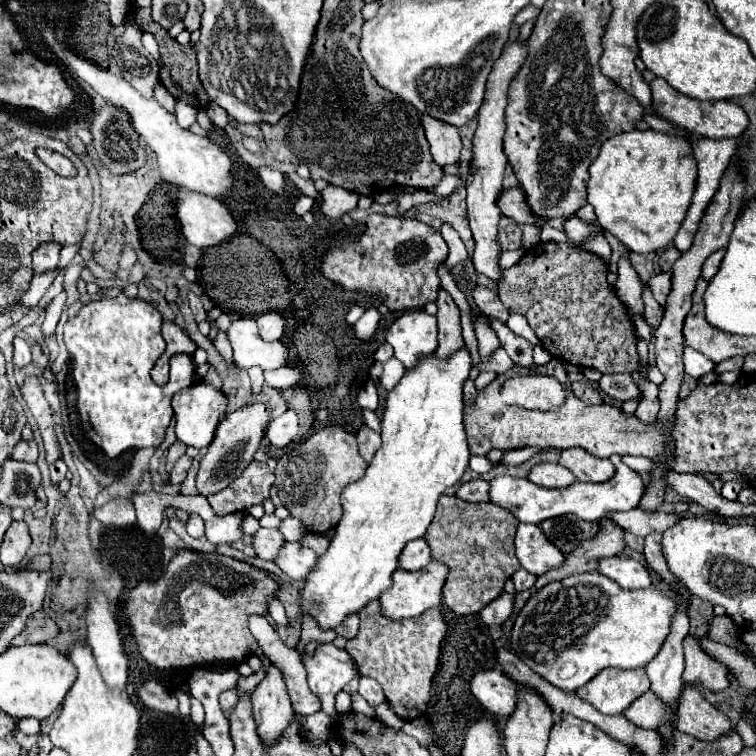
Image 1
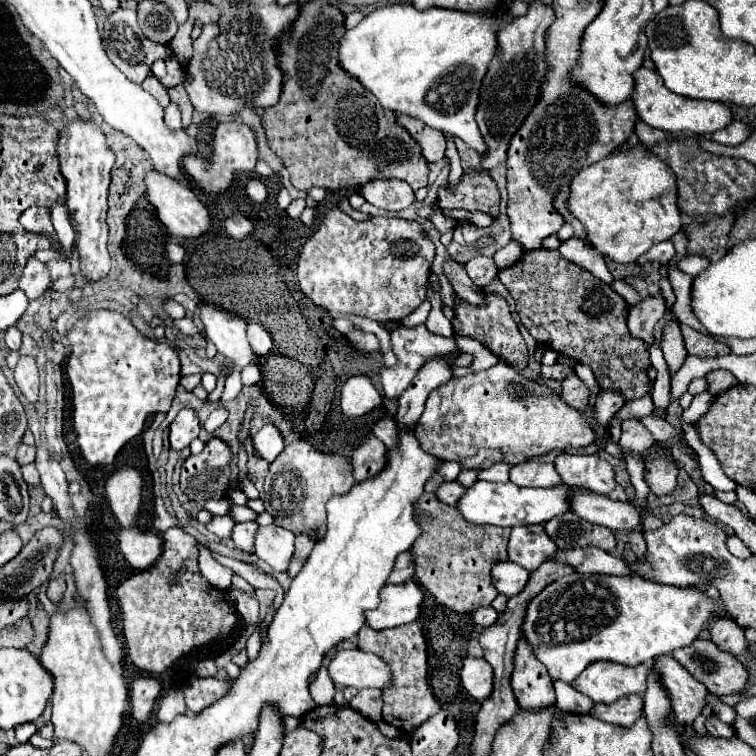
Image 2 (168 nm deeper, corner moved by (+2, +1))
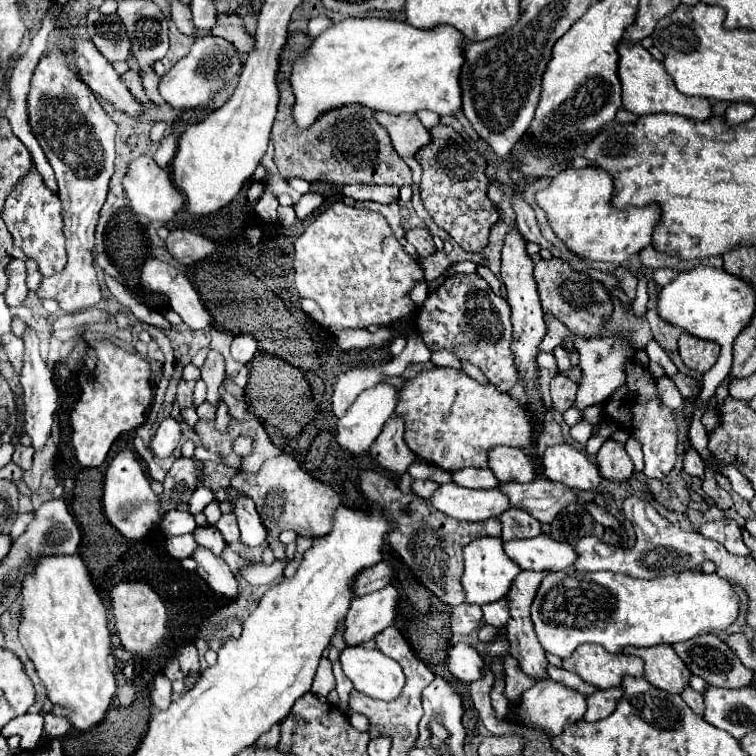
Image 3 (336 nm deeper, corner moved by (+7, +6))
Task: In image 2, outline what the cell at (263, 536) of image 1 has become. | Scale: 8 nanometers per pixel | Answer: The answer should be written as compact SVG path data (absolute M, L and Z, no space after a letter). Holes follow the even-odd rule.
M248 521L248 523L238 523L234 529L232 529L232 541L236 545L238 551L244 551L244 553L254 553L254 535L256 535L256 529L258 525L254 521Z

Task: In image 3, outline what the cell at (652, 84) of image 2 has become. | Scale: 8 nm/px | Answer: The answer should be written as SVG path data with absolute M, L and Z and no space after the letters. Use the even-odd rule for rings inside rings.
M621 44L619 46L619 78L623 84L623 106L625 110L633 112L635 116L647 116L647 114L677 114L687 116L691 120L707 120L711 116L711 106L705 98L691 98L683 96L669 74L665 74L665 68L661 62L657 62L643 46L635 44Z

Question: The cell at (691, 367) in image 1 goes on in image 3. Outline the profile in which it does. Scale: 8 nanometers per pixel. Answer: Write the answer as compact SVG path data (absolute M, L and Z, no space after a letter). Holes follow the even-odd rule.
M661 376L655 380L657 382L657 390L659 390L659 398L661 402L671 410L671 412L677 412L681 406L683 406L683 396L681 392L677 390L677 386L673 384L673 380L669 380L669 376Z

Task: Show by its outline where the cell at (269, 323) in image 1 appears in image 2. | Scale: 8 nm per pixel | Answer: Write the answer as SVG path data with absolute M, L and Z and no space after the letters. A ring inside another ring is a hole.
M248 323L246 337L250 339L250 347L252 347L254 355L258 355L258 357L266 355L272 349L272 339L270 339L268 331L258 323Z

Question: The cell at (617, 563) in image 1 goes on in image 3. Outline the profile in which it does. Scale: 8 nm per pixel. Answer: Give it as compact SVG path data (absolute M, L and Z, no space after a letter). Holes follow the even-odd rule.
M547 534L537 538L527 538L521 542L507 542L505 552L513 562L517 562L523 570L565 570L573 568L577 560L577 552L567 542L555 542Z

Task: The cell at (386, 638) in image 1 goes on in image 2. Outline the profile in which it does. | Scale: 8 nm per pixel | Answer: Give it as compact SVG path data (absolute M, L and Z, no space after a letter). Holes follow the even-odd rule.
M418 621L396 627L396 629L386 629L386 631L374 631L364 625L362 631L358 633L358 647L362 651L376 653L392 667L394 687L390 687L390 691L386 689L382 695L382 699L384 699L382 719L386 723L394 725L402 733L414 733L414 729L420 723L424 723L430 715L438 713L440 703L436 701L436 697L428 685L428 679L426 679L428 655L426 655L426 641L422 637L422 627Z

